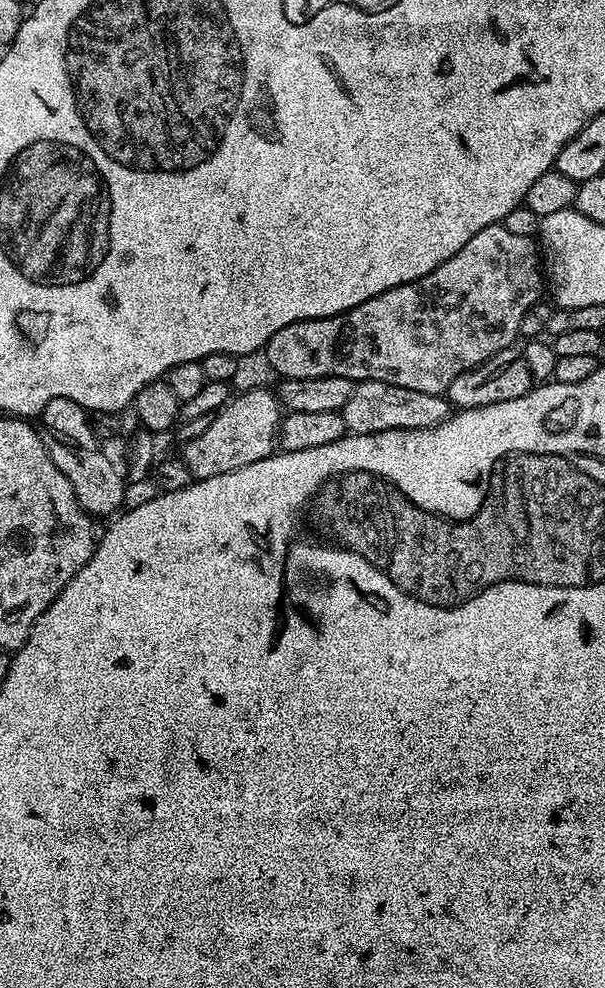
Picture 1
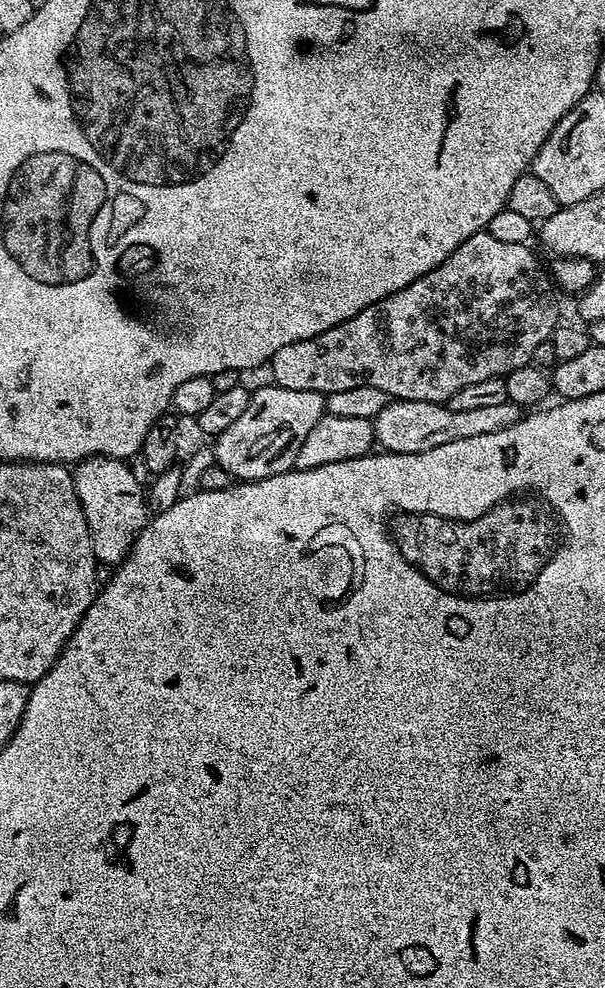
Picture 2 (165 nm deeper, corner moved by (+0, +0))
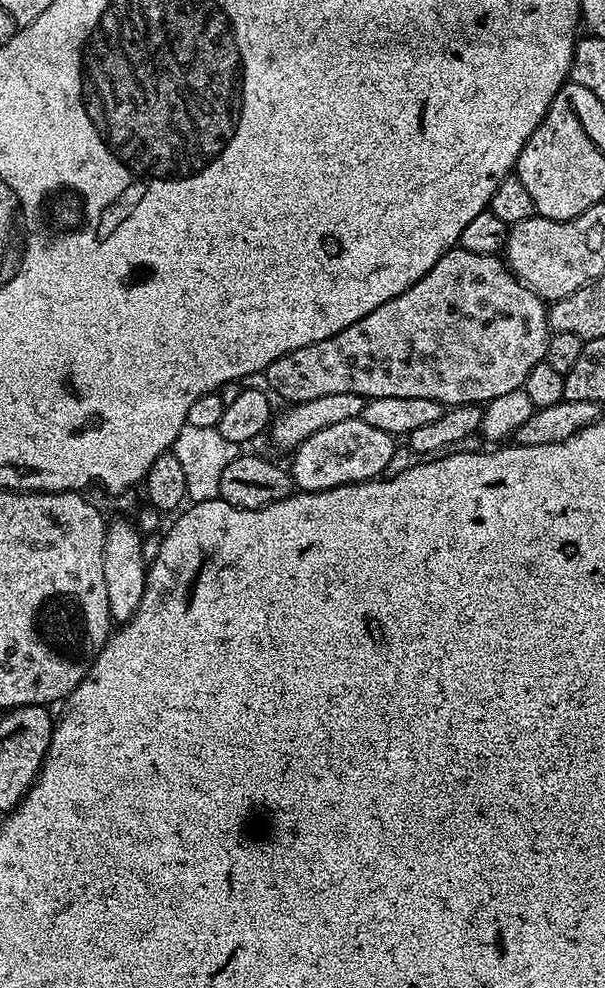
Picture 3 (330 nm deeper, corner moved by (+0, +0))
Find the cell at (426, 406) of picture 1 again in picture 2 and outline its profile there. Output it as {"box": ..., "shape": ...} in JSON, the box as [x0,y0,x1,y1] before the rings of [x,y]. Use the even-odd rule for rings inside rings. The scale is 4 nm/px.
{"box":[372,400,522,454],"shape":[[[393,400],[372,420],[372,429],[376,435],[375,443],[383,451],[398,454],[418,454],[426,450],[434,450],[434,446],[446,446],[446,442],[458,442],[458,438],[478,438],[478,434],[494,434],[494,430],[506,430],[506,426],[514,426],[522,415],[522,409],[511,402],[502,406],[485,406],[475,410],[450,410],[447,403],[418,402],[417,400]]]}

